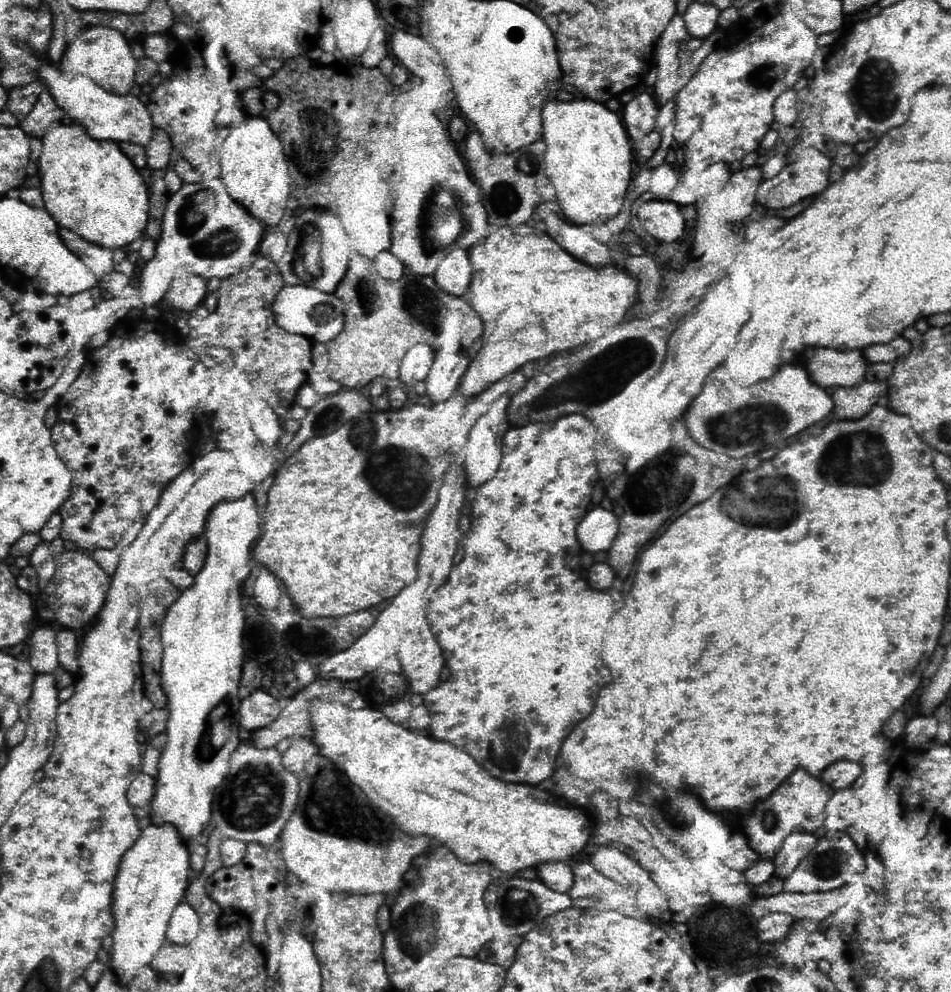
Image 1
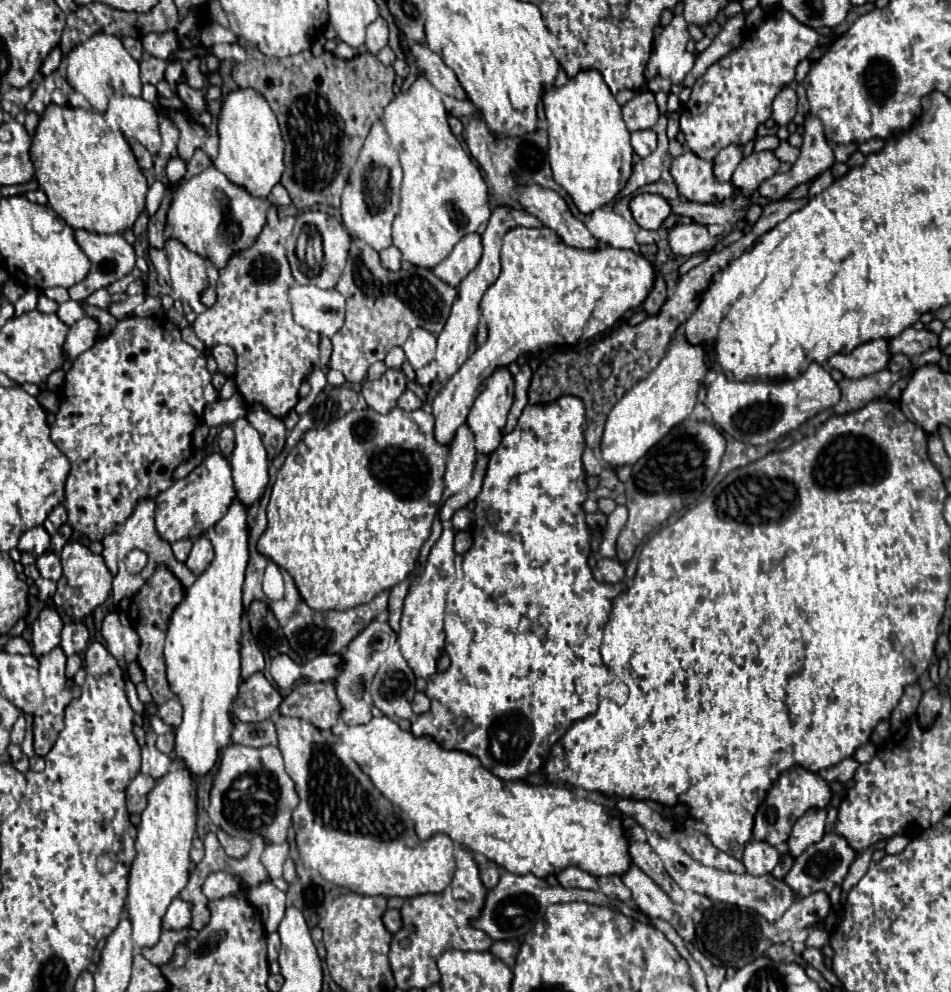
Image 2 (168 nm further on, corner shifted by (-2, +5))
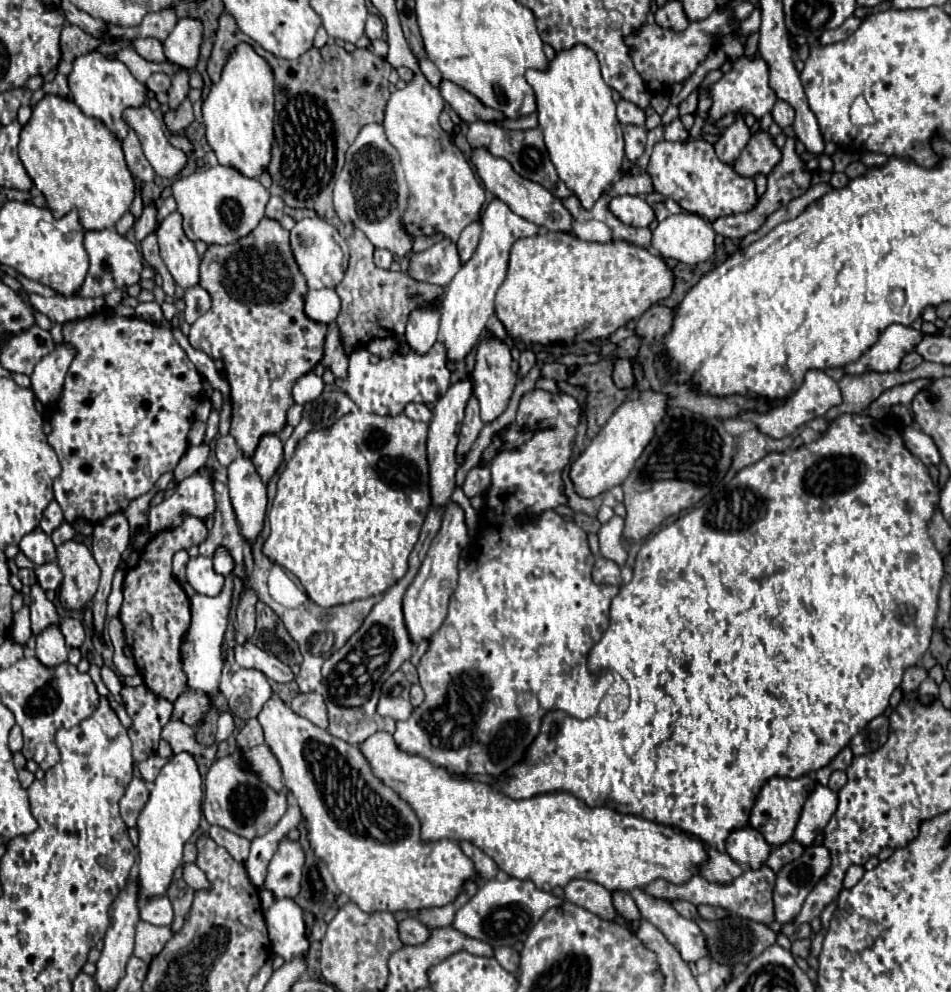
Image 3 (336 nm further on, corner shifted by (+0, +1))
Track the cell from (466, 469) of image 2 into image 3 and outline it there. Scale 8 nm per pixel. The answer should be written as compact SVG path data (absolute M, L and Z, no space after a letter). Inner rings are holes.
M471 394L471 398L467 400L467 408L465 408L465 420L461 426L461 434L459 434L459 446L457 446L457 462L461 462L465 458L465 454L469 452L471 444L475 442L475 438L479 436L481 428L483 428L483 420L479 416L479 402L475 398L475 394Z

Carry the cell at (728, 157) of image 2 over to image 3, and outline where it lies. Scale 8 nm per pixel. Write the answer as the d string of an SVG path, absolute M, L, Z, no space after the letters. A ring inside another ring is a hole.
M737 114L735 116L735 122L721 134L719 142L715 144L715 152L717 156L723 160L723 162L729 162L733 164L733 160L739 156L739 152L745 148L745 144L749 142L751 138L751 132L749 132L749 126L745 124L743 116Z

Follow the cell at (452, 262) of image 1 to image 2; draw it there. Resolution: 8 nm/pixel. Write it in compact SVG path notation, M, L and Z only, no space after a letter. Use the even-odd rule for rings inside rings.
M479 234L463 236L455 244L451 254L441 264L437 264L437 268L433 268L433 272L437 278L441 278L449 286L457 288L461 284L461 280L471 270L475 270L475 266L479 264L481 252L483 252L483 248L481 248L481 236Z

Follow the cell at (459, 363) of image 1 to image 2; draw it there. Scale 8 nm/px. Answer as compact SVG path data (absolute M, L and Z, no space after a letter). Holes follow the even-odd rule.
M499 206L493 210L491 220L487 230L481 234L483 238L483 256L481 262L477 264L477 268L459 284L459 298L451 308L451 316L443 328L443 332L437 336L437 354L435 354L435 362L437 362L437 378L441 382L447 382L461 366L463 362L475 352L475 334L477 334L477 310L479 310L479 300L483 296L483 292L489 288L489 284L493 284L493 280L497 278L499 272L499 248L501 248L501 236L515 226L527 226L527 228L541 228L543 224L531 216L529 212L521 210L521 208L505 208Z

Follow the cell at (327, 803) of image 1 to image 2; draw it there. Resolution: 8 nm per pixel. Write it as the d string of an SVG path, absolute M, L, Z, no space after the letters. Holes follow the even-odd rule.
M277 716L277 734L279 734L279 750L285 760L285 770L293 778L299 790L299 806L293 810L293 828L299 856L305 868L315 868L321 876L349 892L365 894L365 896L417 896L427 892L443 892L453 876L453 842L445 834L435 834L429 840L419 840L413 822L405 816L397 806L389 804L377 788L373 788L371 780L355 768L349 772L333 754L333 736L323 734L313 728L307 720Z

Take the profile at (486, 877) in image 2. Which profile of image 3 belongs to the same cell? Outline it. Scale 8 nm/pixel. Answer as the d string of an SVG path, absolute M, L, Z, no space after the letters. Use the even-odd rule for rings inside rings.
M467 840L459 842L459 848L475 862L475 868L477 868L481 880L491 880L491 878L495 878L495 874L497 874L497 864L495 864L483 850L479 850L477 846L473 846L473 844L467 842Z

